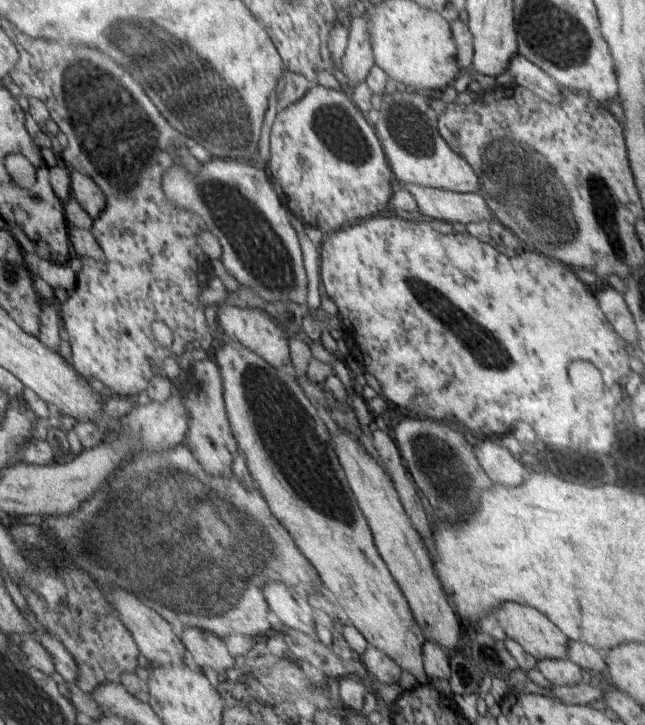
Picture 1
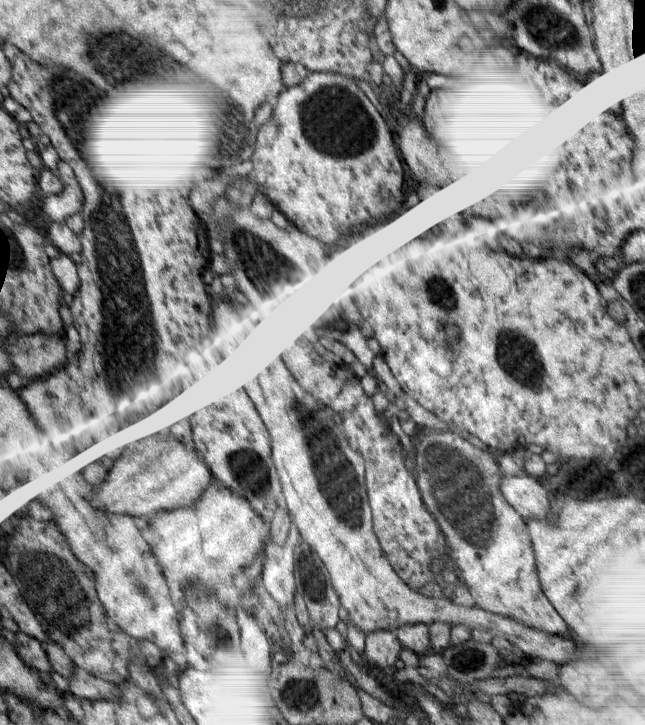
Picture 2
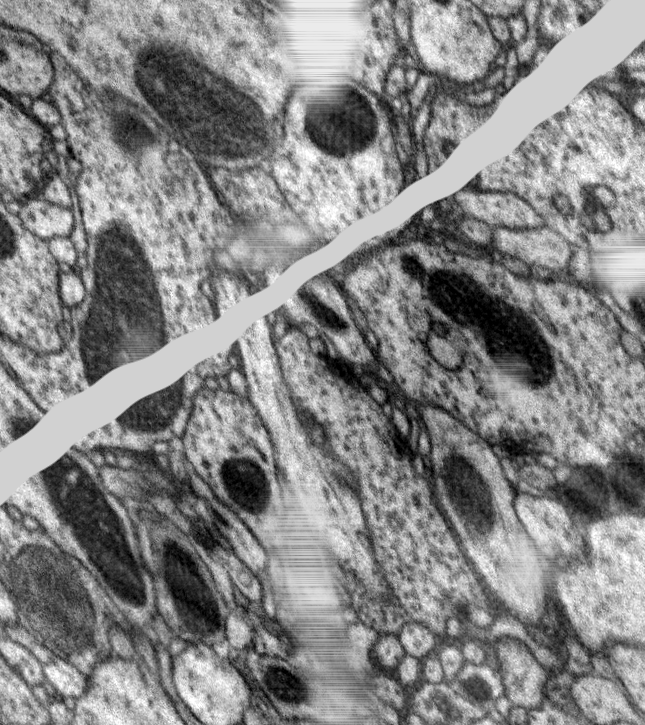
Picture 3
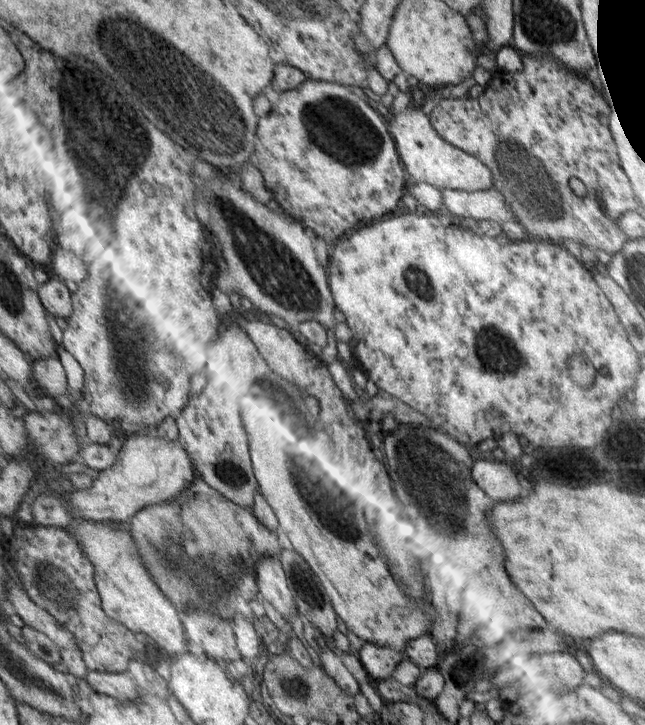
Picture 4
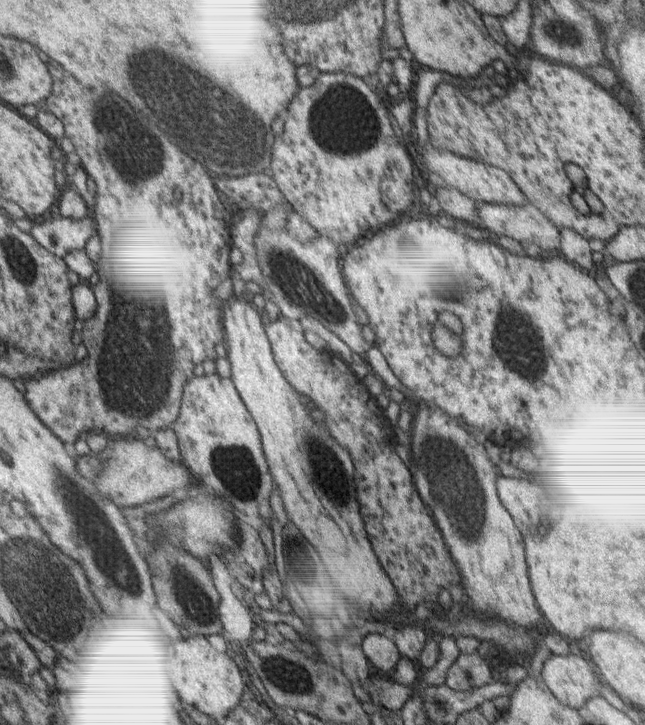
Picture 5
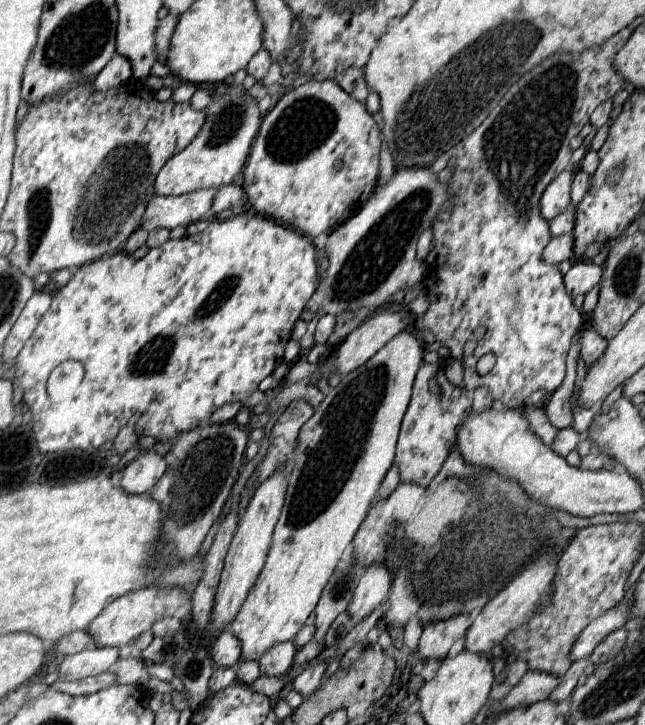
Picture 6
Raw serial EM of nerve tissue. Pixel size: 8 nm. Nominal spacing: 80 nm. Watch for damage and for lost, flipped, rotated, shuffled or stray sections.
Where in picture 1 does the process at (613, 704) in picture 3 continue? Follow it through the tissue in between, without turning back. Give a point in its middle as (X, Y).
(564, 673)

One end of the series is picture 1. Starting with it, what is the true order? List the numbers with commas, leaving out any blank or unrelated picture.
1, 6, 4, 2, 5, 3

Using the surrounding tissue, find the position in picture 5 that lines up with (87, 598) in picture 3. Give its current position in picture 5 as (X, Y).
(79, 589)

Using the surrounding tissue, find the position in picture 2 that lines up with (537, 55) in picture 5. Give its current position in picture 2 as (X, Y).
(528, 51)

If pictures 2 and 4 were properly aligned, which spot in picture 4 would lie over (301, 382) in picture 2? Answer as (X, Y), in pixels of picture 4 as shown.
(274, 371)

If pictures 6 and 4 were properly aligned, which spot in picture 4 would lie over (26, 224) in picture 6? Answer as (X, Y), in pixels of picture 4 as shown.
(612, 204)

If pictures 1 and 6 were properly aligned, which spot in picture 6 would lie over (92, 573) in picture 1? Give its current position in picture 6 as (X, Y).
(551, 568)

